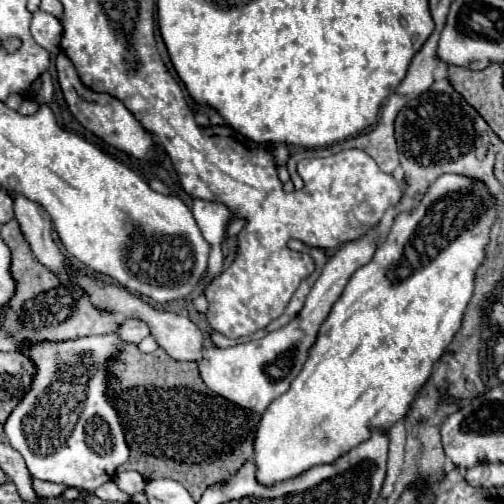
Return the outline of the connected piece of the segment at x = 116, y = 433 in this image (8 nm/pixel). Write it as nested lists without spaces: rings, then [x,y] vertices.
[[[89,335],[81,339],[69,339],[61,343],[25,343],[23,355],[33,359],[37,371],[33,373],[31,389],[25,393],[21,403],[11,411],[3,429],[9,443],[23,455],[31,477],[63,483],[69,487],[79,487],[85,491],[95,491],[101,483],[111,481],[117,467],[129,459],[129,447],[125,443],[125,431],[121,419],[111,405],[107,395],[109,385],[109,363],[121,353],[125,341],[117,335]]]

